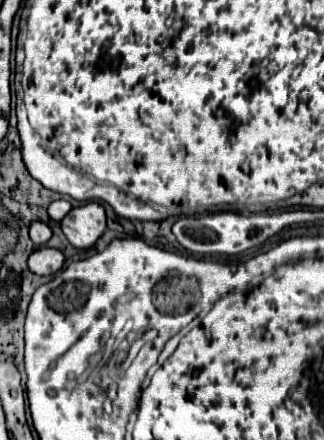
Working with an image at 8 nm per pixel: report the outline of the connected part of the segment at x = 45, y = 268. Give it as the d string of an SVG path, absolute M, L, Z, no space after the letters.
M37 248L29 260L27 260L27 266L33 274L39 274L39 276L51 276L55 272L61 270L63 266L63 254L57 250L57 248Z

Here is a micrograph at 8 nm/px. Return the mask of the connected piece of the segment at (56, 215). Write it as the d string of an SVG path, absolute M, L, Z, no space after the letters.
M53 200L53 202L49 204L49 210L47 210L47 212L49 212L49 216L51 216L53 220L59 222L69 210L71 210L71 204L69 204L67 200Z

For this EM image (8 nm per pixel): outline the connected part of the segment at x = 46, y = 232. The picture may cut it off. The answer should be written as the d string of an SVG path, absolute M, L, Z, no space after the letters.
M35 220L29 228L29 234L31 234L31 240L37 244L37 246L43 246L49 238L51 238L51 228L45 224L45 222L39 222Z

